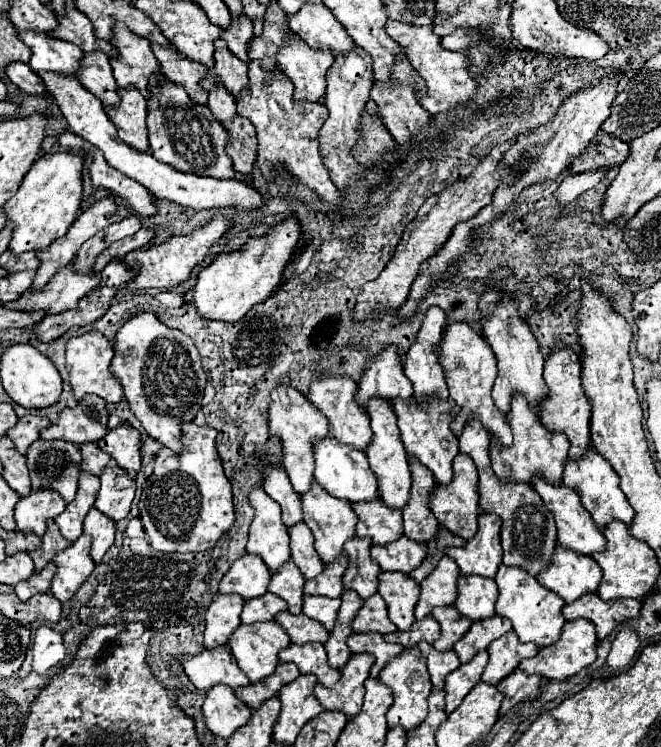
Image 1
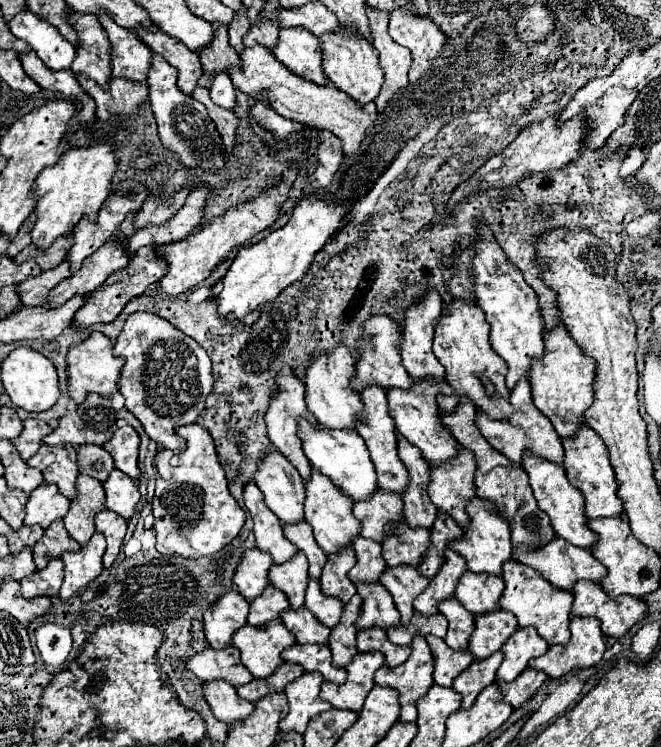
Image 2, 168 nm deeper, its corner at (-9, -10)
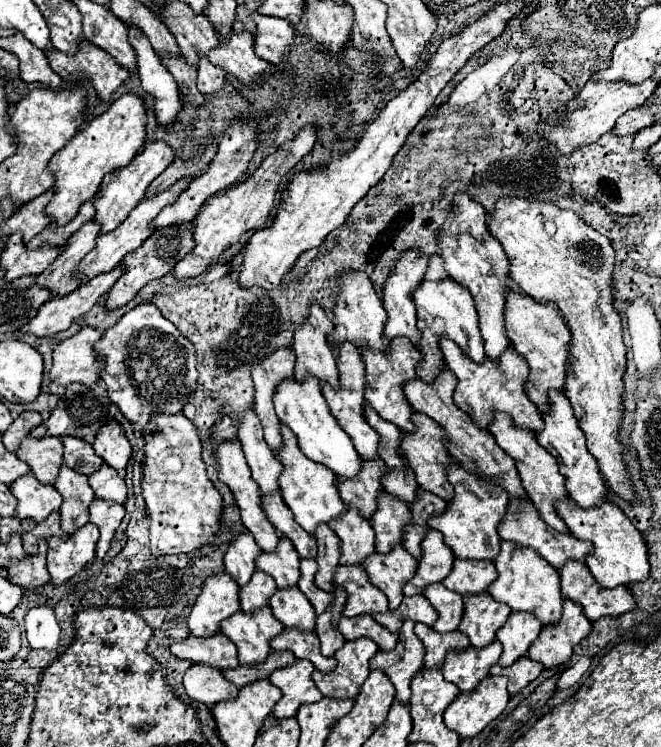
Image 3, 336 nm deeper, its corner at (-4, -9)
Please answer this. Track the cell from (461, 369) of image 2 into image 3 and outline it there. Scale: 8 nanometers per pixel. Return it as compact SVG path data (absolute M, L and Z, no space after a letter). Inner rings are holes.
M450 277L440 279L440 281L422 279L420 287L414 289L412 299L414 299L414 305L416 305L416 313L418 313L418 323L416 325L422 333L422 339L414 345L414 347L418 347L418 351L422 351L422 363L418 363L418 377L420 379L430 383L446 367L442 351L438 347L440 337L448 337L448 339L456 341L456 345L468 357L476 357L476 363L482 363L486 359L484 341L482 341L480 329L478 329L476 307L472 303L472 297L468 295L466 287L462 287L458 281L454 281Z

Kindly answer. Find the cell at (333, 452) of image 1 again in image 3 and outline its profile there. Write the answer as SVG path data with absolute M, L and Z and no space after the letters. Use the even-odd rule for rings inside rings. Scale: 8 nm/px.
M306 375L306 379L296 381L294 377L286 377L274 393L274 409L282 423L286 423L292 433L298 437L298 445L302 453L332 469L338 477L354 477L360 471L360 455L354 451L352 439L342 431L338 421L330 415L330 409L320 393L320 383L314 375Z

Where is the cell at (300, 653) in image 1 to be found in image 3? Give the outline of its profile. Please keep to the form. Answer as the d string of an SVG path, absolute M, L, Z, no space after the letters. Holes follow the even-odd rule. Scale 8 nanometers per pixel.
M284 627L282 633L270 639L270 647L274 651L290 649L298 659L312 661L314 667L322 673L328 673L336 667L334 657L324 657L320 653L320 641L314 631L294 631L294 627Z

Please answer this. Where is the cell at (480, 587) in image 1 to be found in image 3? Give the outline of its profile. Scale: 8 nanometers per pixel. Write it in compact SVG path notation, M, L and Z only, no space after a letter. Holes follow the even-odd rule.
M456 559L450 575L442 581L448 589L470 595L488 591L490 583L496 579L496 567L488 559Z

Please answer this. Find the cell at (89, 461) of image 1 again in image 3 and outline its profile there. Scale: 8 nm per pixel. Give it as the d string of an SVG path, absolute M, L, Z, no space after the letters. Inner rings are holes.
M60 437L64 443L64 463L82 473L82 475L92 475L94 471L98 471L98 467L102 465L102 459L94 453L92 445L84 439L78 437Z

